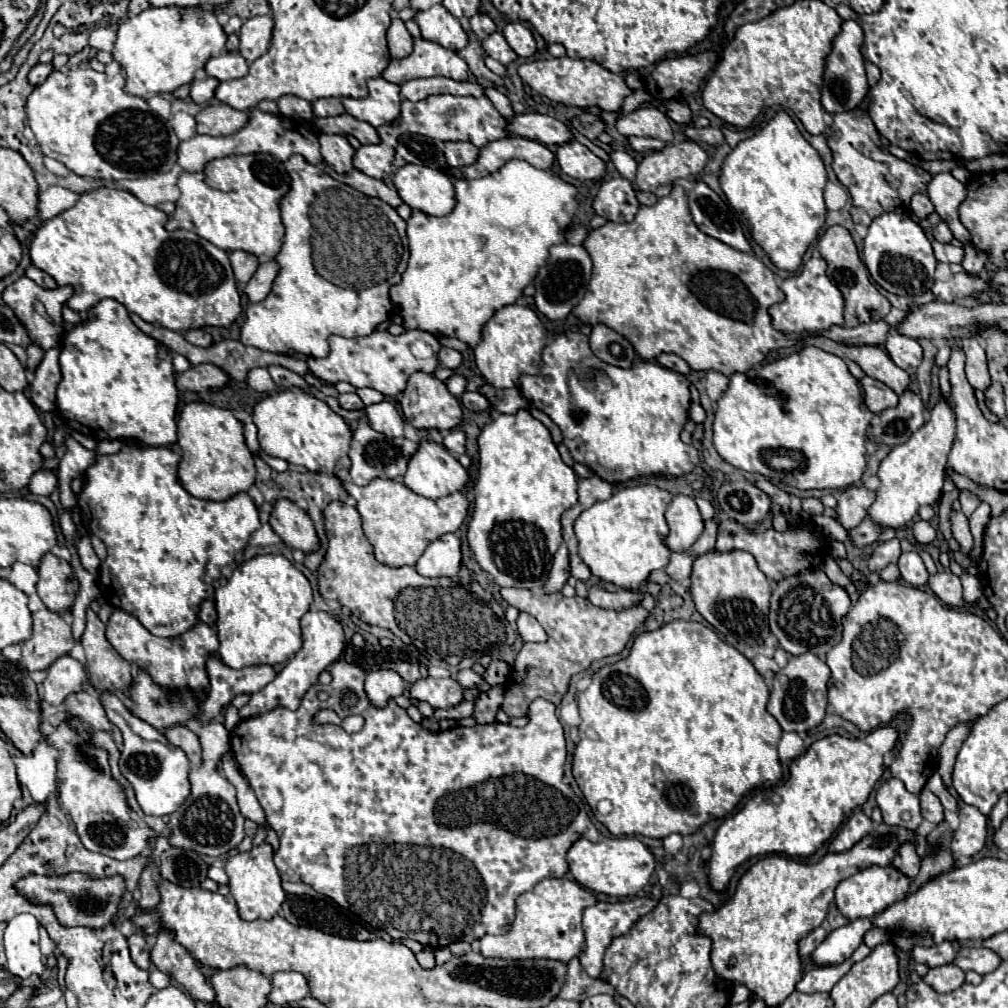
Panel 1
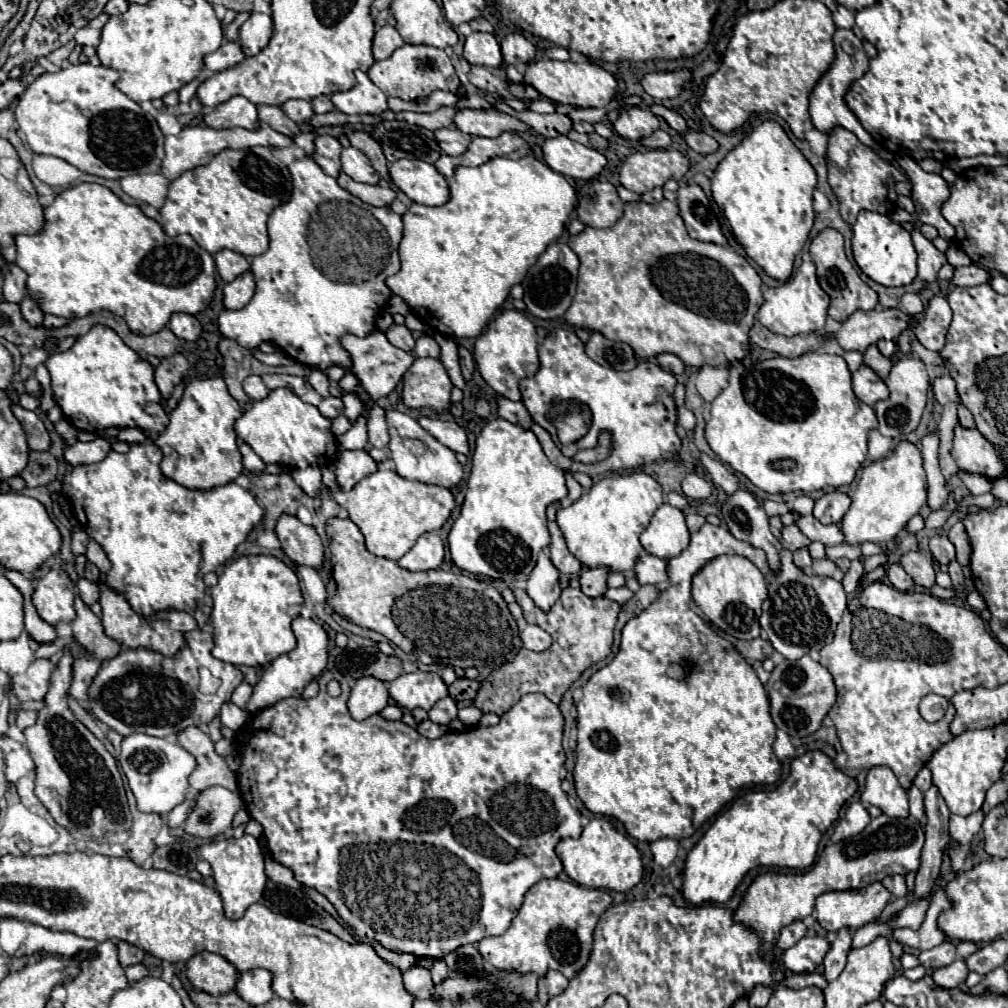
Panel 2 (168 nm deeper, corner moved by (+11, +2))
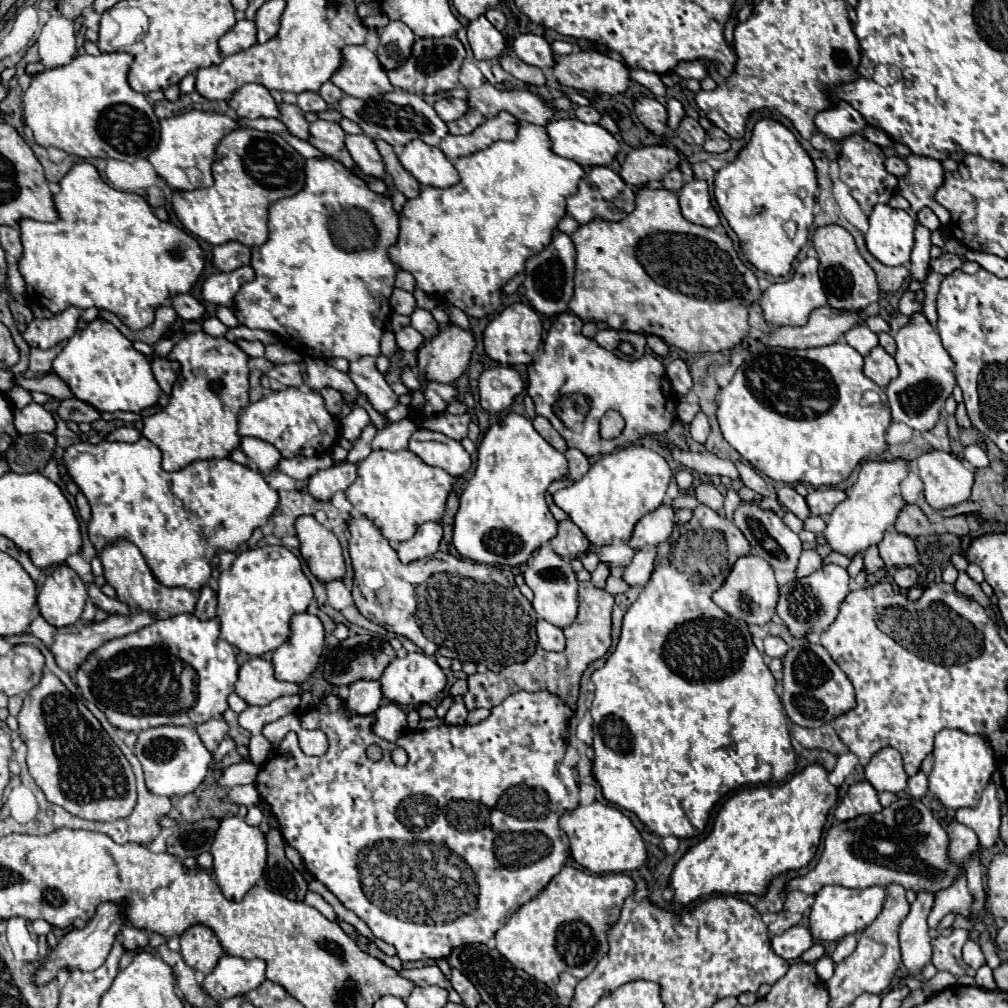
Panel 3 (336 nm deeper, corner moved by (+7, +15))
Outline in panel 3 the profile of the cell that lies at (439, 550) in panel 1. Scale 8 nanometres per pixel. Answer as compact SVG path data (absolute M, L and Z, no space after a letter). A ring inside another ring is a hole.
M426 522L416 530L416 534L410 540L400 542L398 556L404 564L426 558L438 550L440 540L442 540L442 526L438 522Z

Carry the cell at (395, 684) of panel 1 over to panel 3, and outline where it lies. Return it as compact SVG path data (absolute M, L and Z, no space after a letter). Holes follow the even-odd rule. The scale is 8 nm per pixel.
M358 680L350 684L348 708L356 714L374 714L382 702L382 686L378 680Z

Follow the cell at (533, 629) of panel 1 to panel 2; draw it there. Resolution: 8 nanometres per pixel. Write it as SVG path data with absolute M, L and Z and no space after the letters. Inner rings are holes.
M538 625L524 627L520 631L520 639L522 639L522 643L524 643L526 649L536 651L536 653L542 653L544 649L548 649L552 645L552 637L544 629L540 629Z

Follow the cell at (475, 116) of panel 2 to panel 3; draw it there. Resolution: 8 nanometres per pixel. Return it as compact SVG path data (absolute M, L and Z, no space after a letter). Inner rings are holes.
M444 98L444 100L438 100L434 104L438 116L444 120L444 122L452 122L452 120L458 120L460 116L464 116L470 106L466 100L458 100L458 98Z

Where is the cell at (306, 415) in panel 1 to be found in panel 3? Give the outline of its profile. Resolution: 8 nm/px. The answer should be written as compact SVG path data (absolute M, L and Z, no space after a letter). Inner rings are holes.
M282 388L278 392L268 392L258 402L242 410L238 418L238 434L254 436L264 442L270 442L278 448L284 458L294 456L320 456L336 446L340 438L340 424L326 410L322 396L316 390L302 392L298 388Z

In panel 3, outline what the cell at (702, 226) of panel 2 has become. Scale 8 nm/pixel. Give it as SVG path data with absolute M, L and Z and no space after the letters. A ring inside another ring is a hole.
M694 178L692 182L686 182L678 196L680 196L682 214L688 222L706 226L706 228L716 228L720 224L720 218L710 202L710 192L708 192L706 180Z

